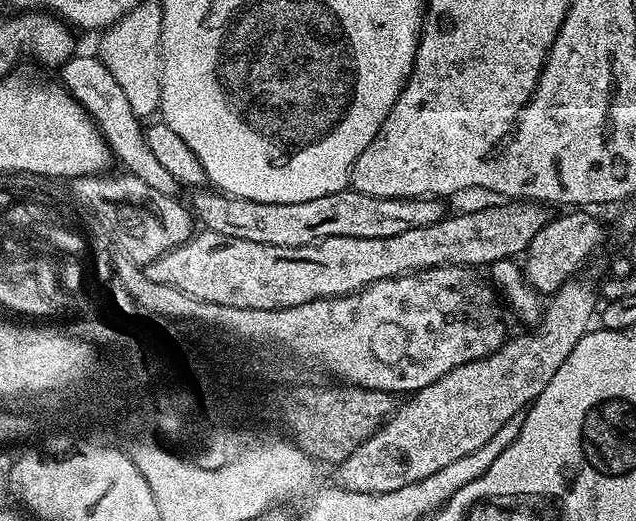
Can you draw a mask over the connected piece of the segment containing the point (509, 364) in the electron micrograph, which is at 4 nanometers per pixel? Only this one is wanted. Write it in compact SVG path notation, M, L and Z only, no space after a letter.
M570 280L564 282L560 288L548 299L547 305L544 307L540 317L539 325L536 328L530 329L530 334L521 334L518 338L510 337L502 346L495 352L491 352L486 358L471 360L470 363L460 364L457 368L451 368L451 372L446 376L441 377L437 382L427 384L427 388L416 391L408 399L409 402L405 407L403 405L393 414L391 418L380 429L366 439L365 442L359 444L357 448L345 460L340 462L336 467L336 481L344 486L346 490L351 492L371 492L372 494L382 494L383 492L395 492L395 488L403 488L407 484L415 484L415 480L423 480L427 476L433 475L434 472L439 472L439 468L443 468L446 464L452 464L454 460L459 460L462 456L467 456L470 452L475 452L475 449L481 448L483 444L491 440L499 429L503 428L503 424L519 413L522 413L533 401L547 388L547 384L551 384L551 376L555 376L555 372L559 372L559 364L563 364L563 360L567 360L567 356L571 356L571 348L575 348L575 344L579 344L579 340L584 334L588 334L591 329L591 323L594 321L595 315L599 310L599 294L596 289L593 290L585 282L577 282L578 280Z

